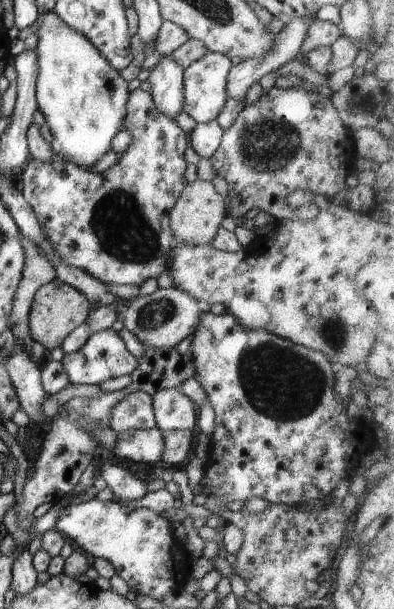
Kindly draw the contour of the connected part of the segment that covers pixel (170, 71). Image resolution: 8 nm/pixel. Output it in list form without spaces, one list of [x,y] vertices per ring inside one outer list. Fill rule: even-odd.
[[[163,55],[150,71],[151,95],[159,113],[170,118],[179,115],[184,106],[184,69],[172,58]]]

